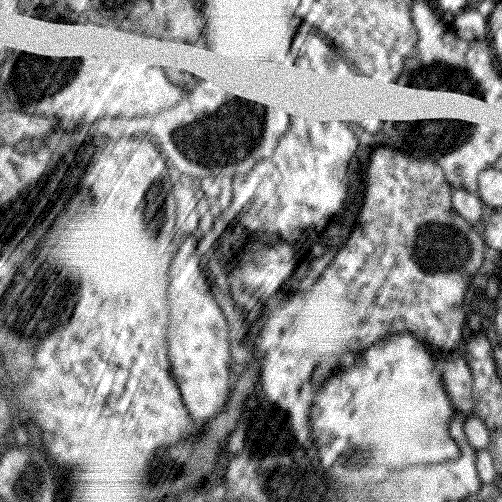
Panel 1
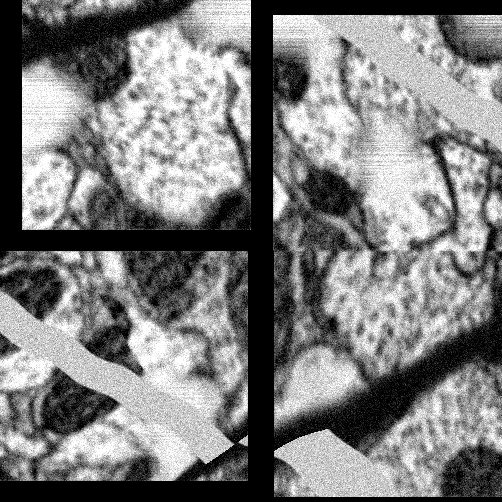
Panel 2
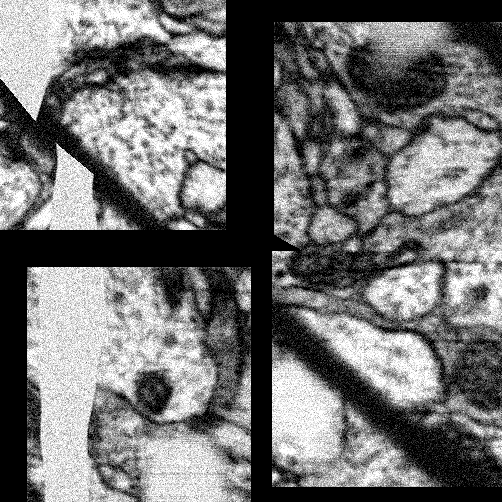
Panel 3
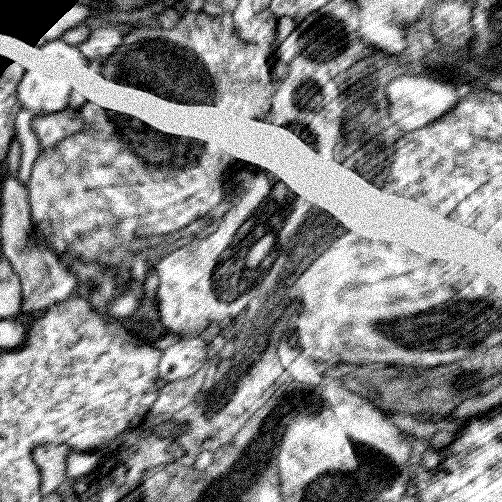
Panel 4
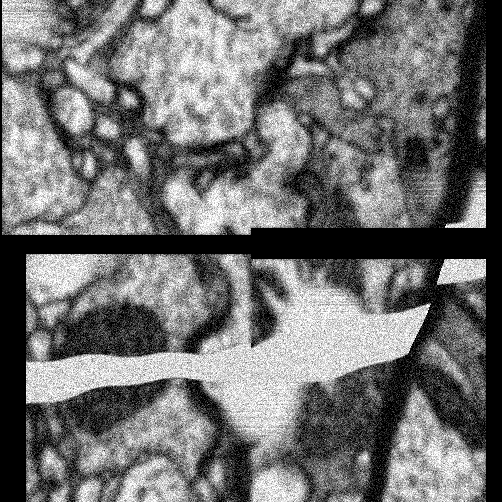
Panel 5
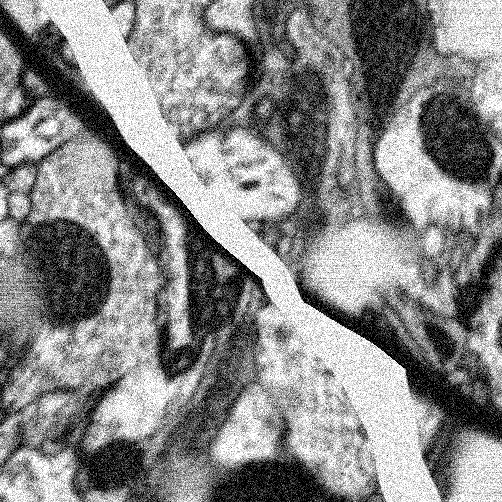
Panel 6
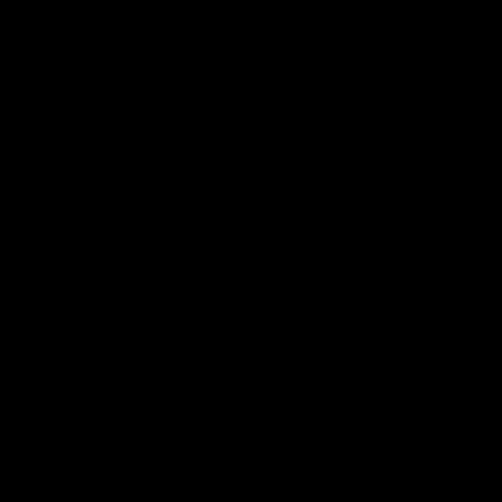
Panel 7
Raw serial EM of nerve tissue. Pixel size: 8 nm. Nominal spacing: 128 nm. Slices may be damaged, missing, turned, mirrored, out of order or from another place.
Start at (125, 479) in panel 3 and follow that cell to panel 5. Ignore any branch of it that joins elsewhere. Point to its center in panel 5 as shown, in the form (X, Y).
(318, 276)

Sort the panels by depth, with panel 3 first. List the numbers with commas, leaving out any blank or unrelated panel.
3, 5, 4, 6, 2, 1

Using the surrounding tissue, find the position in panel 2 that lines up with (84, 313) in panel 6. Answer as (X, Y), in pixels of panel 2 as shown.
(456, 56)

